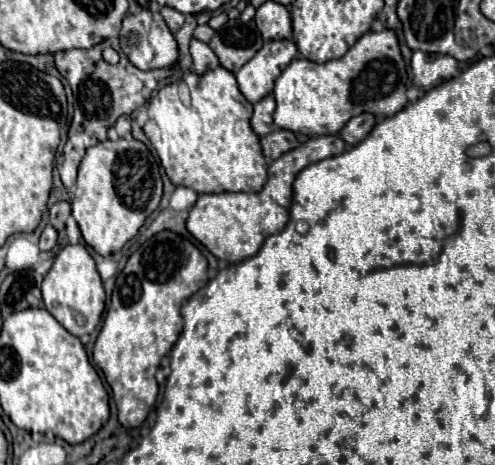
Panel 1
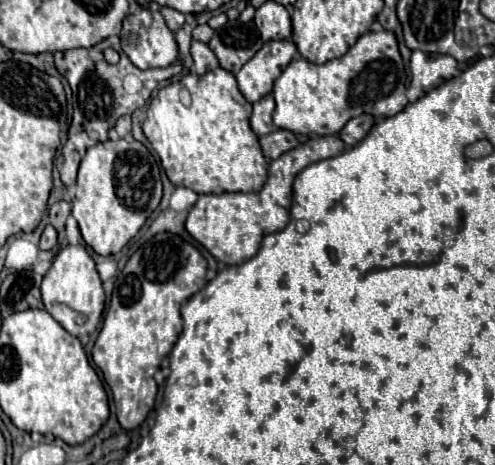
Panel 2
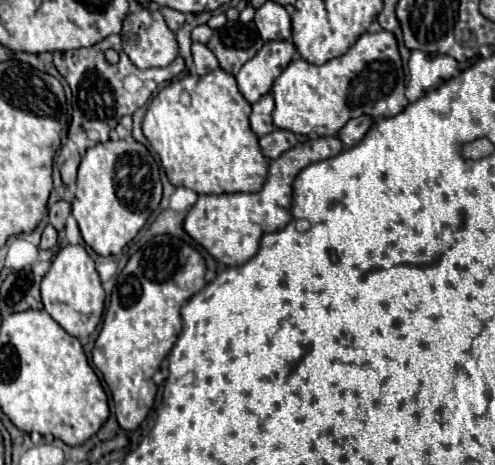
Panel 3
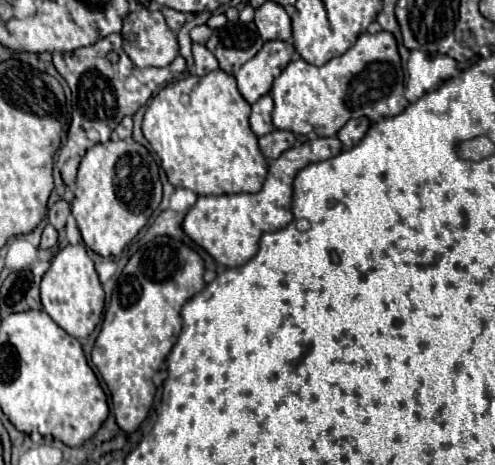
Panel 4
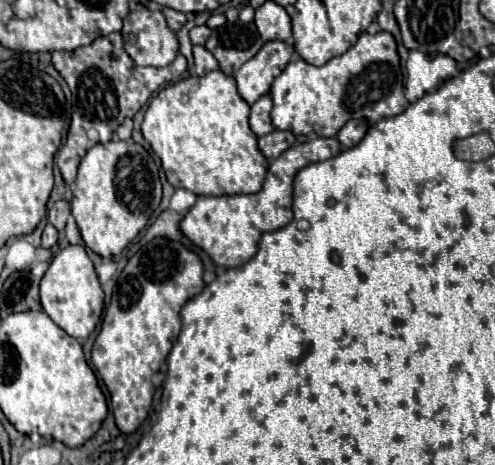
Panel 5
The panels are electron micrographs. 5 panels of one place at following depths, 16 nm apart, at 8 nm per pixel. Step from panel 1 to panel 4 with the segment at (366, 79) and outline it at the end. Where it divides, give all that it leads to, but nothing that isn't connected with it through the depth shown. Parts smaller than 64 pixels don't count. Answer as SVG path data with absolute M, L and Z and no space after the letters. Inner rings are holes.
M390 32L362 34L358 42L340 58L324 66L312 66L306 60L292 60L272 86L274 110L272 123L294 134L336 136L350 120L368 116L372 122L400 114L408 100L404 98L404 70L398 58L396 38Z

